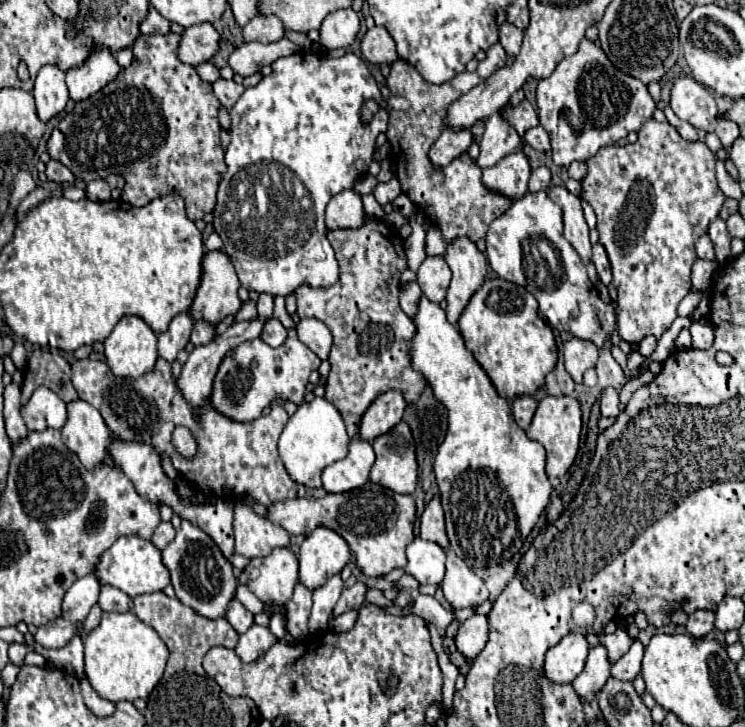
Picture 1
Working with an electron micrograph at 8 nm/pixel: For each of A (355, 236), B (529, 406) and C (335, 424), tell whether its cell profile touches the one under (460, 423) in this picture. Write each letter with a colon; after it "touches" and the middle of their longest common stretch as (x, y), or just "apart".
A: touches (409, 354)
B: touches (514, 419)
C: apart

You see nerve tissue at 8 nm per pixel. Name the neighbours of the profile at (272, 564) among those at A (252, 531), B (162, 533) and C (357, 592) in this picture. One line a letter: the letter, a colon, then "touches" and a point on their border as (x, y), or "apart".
A: touches (269, 553)
B: apart
C: apart

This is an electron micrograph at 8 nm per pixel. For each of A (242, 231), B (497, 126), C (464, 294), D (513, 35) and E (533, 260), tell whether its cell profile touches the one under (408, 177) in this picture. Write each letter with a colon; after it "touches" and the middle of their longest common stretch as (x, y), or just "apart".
A: touches (389, 115)
B: touches (477, 164)
C: touches (463, 236)
D: touches (504, 49)
E: touches (497, 217)

